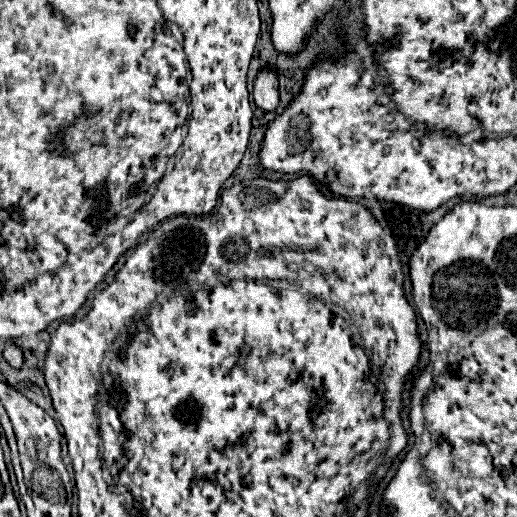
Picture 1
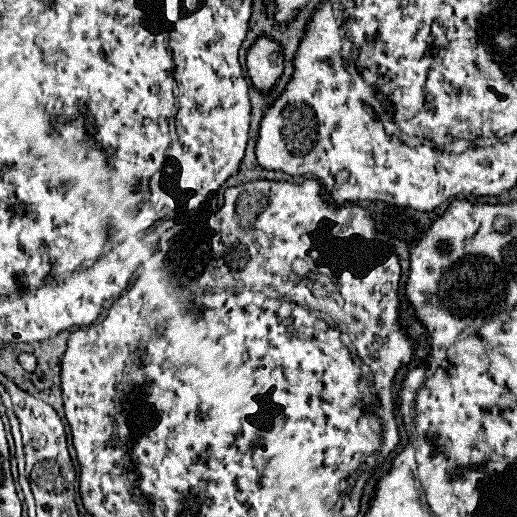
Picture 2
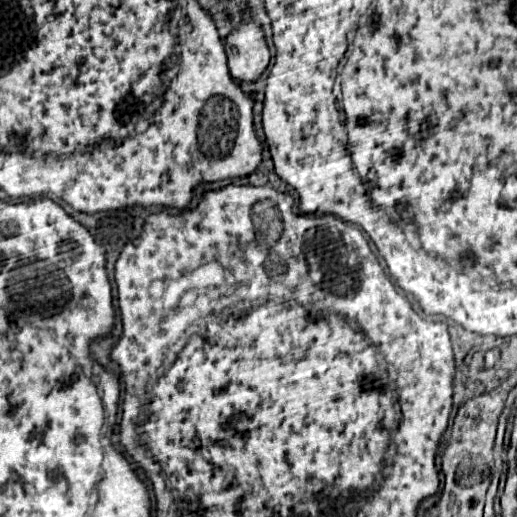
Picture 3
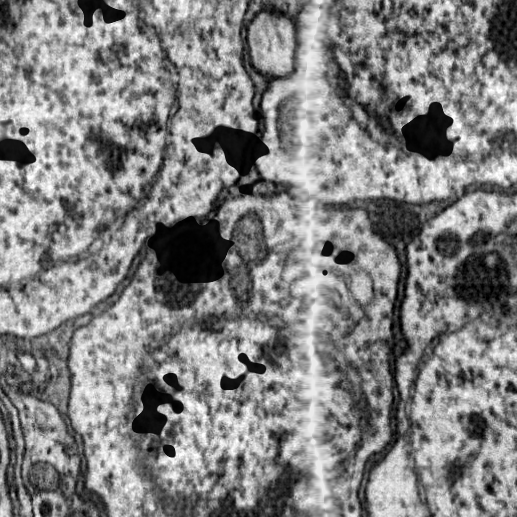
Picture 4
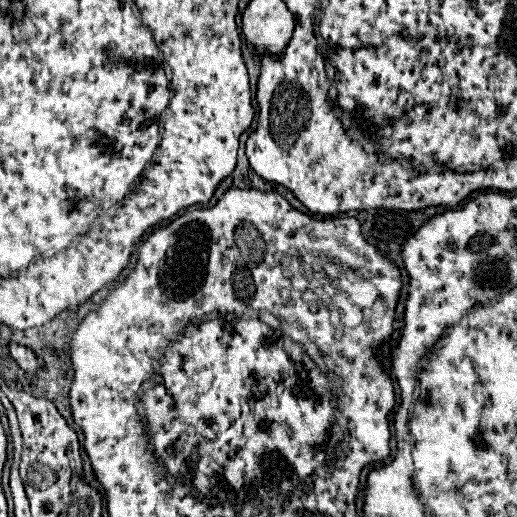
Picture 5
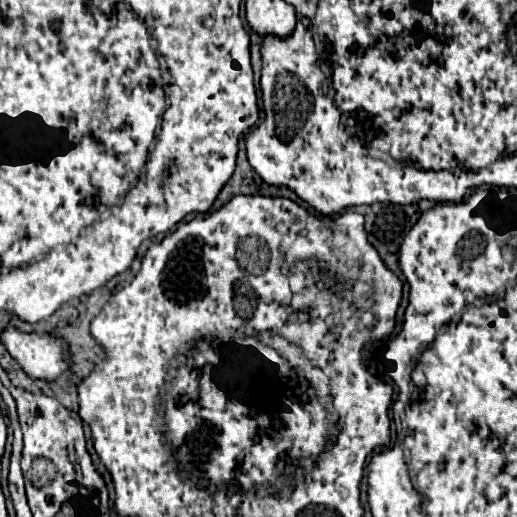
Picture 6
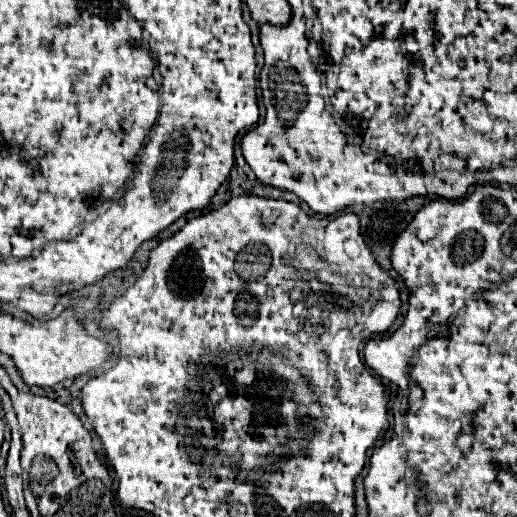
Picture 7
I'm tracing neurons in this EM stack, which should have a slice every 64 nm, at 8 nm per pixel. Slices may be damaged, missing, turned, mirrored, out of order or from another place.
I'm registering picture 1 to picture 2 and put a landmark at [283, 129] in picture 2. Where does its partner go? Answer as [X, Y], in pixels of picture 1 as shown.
[280, 132]

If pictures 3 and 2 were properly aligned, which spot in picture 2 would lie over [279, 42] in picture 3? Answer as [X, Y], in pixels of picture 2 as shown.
[233, 37]

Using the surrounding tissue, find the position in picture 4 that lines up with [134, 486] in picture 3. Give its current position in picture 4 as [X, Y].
[382, 481]

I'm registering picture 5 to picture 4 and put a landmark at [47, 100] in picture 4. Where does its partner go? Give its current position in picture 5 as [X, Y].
[48, 94]

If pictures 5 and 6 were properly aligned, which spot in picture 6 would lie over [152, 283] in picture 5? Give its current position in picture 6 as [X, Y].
[151, 287]

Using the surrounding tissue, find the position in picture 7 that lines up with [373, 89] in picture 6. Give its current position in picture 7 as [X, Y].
[373, 89]

